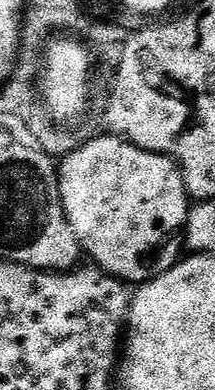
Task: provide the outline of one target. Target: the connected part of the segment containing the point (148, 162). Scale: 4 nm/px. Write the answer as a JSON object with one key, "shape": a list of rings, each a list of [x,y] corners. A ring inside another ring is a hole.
{"shape":[[[105,133],[99,139],[75,146],[73,153],[65,156],[58,167],[58,184],[64,213],[72,225],[78,246],[91,255],[93,262],[108,274],[130,285],[149,283],[168,273],[179,262],[184,251],[186,218],[192,200],[186,194],[182,169],[166,155],[152,153],[129,143],[124,137]]]}

